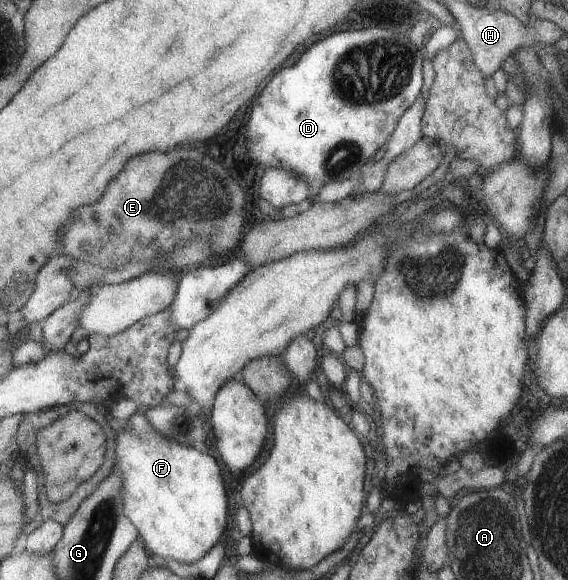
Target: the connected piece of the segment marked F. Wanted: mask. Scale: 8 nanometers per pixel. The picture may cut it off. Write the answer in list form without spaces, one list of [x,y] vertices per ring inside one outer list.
[[[133,412],[131,416],[127,416],[127,419],[121,421],[121,428],[118,433],[115,434],[115,450],[110,450],[115,452],[115,464],[113,468],[117,468],[121,472],[121,498],[123,498],[123,514],[125,518],[133,524],[133,528],[137,530],[138,541],[141,545],[149,552],[152,552],[154,555],[161,557],[161,562],[165,560],[173,560],[178,563],[192,563],[203,555],[207,554],[207,551],[210,548],[213,548],[217,542],[220,542],[224,538],[228,538],[227,529],[225,524],[227,524],[227,496],[225,496],[225,488],[223,488],[223,482],[221,481],[221,472],[219,471],[219,466],[217,462],[207,454],[201,454],[197,452],[192,447],[181,446],[173,440],[167,440],[163,438],[159,432],[153,430],[153,426],[145,420],[145,416],[139,412]]]

